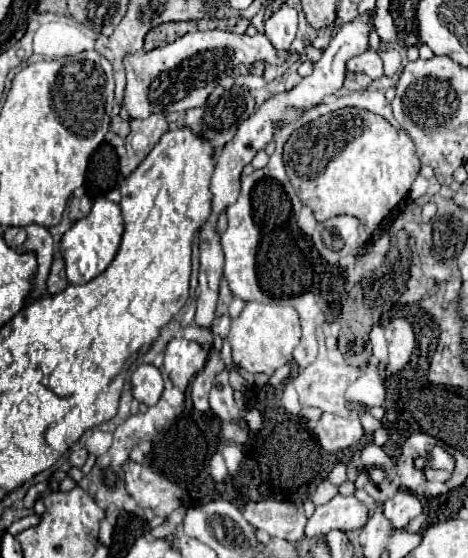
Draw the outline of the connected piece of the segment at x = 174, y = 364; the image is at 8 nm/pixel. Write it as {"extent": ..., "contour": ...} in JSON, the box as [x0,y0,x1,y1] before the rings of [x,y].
{"extent":[163,338,207,390],"contour":[[[173,338],[165,348],[163,366],[173,386],[179,390],[185,390],[189,386],[189,380],[205,368],[205,362],[207,362],[207,350],[197,342],[189,342],[185,338]]]}

